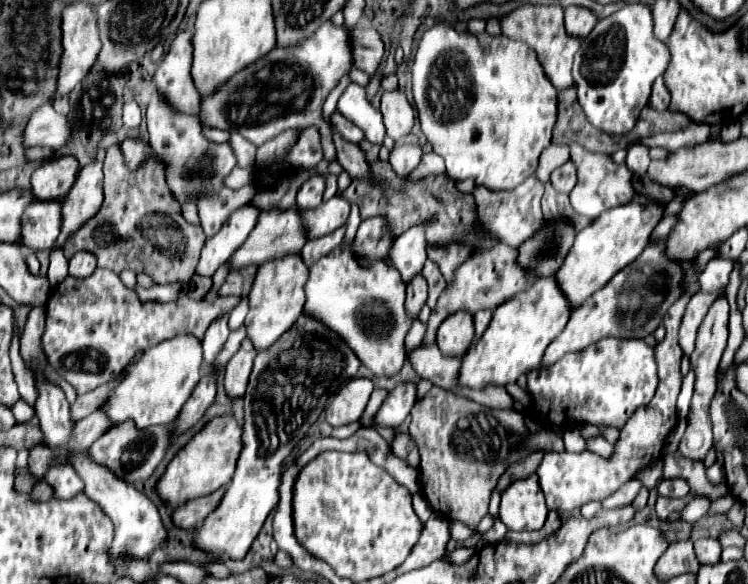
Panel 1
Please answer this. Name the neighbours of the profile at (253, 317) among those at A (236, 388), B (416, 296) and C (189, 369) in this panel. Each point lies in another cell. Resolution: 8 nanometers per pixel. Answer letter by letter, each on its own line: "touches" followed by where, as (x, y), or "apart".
A: touches (252, 344)
B: apart
C: apart

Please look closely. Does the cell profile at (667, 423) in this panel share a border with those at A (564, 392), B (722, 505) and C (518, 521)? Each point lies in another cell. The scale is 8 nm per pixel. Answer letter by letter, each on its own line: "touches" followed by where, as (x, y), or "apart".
A: touches (654, 393)
B: apart
C: touches (541, 491)

